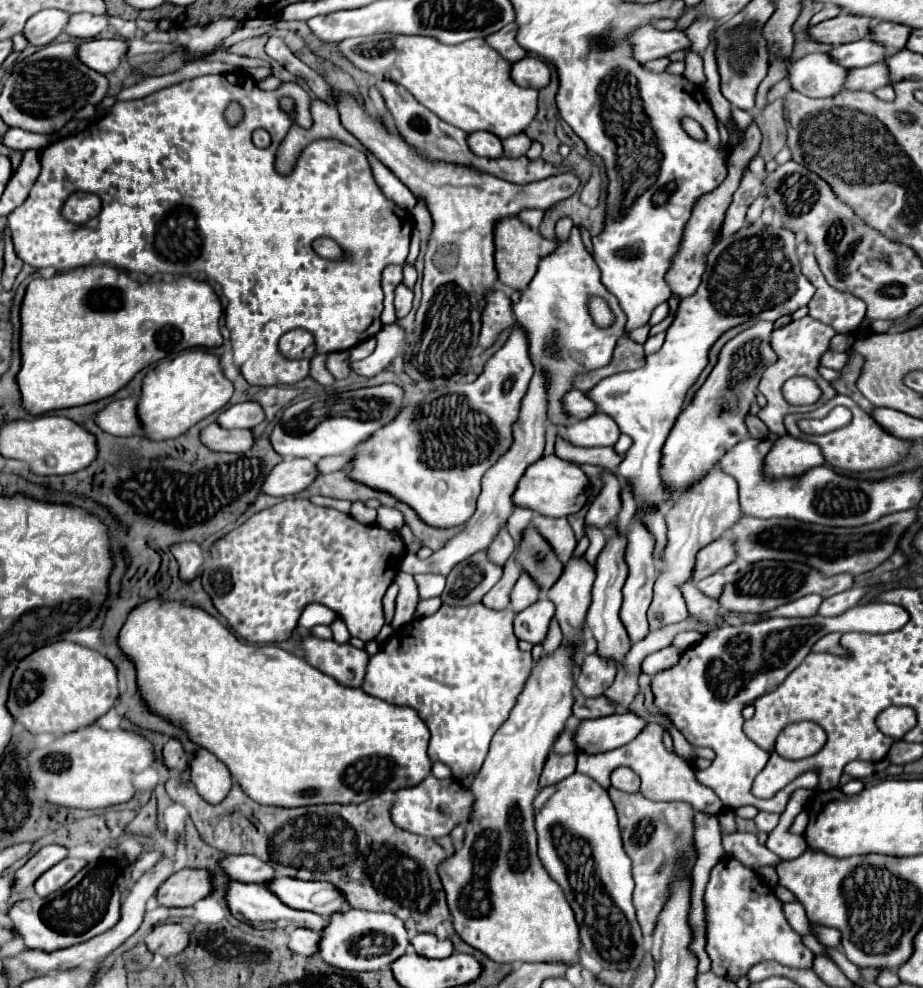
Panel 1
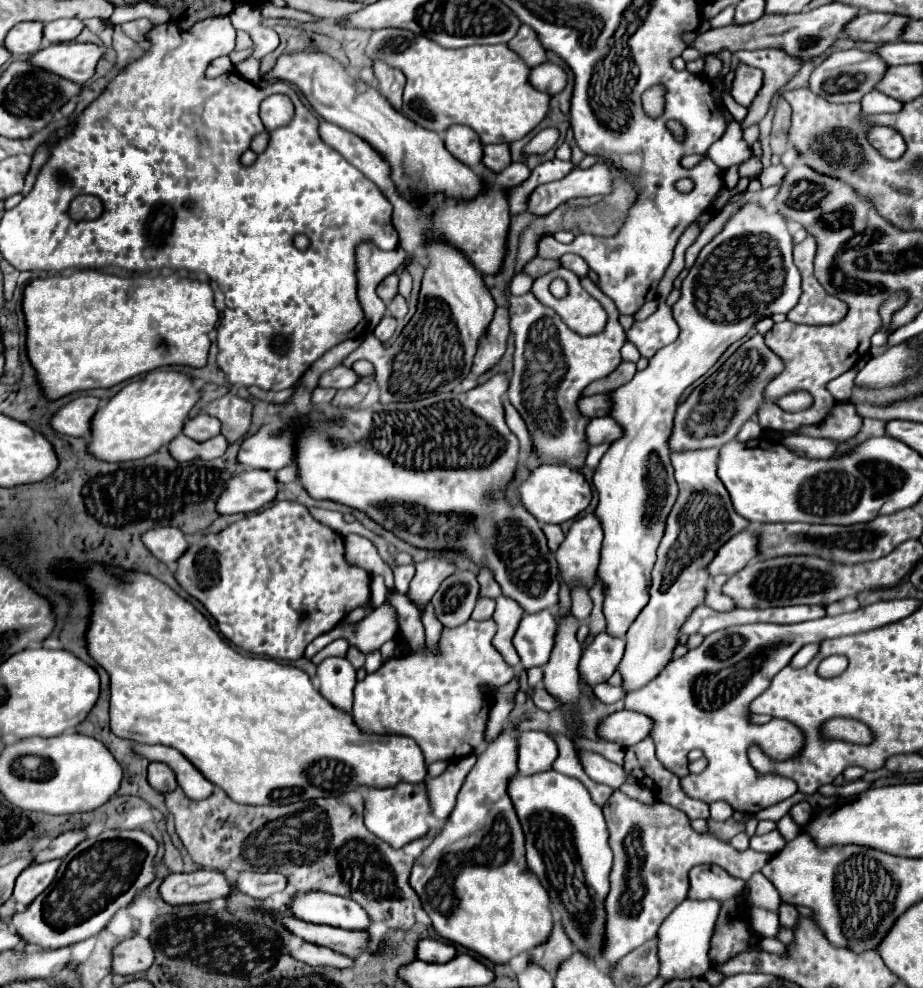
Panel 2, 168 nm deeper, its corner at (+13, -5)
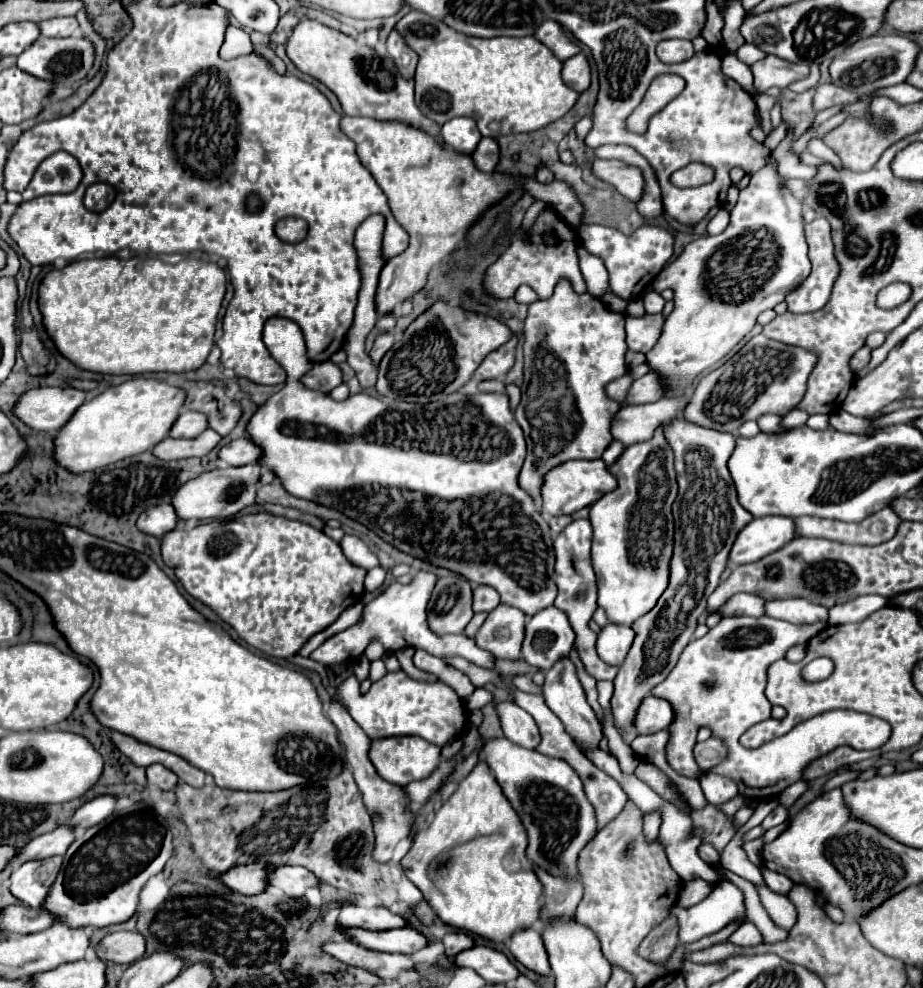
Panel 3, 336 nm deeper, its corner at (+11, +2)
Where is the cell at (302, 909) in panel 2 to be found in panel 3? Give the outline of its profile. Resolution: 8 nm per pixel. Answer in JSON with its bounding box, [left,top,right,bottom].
[338,905,408,931]

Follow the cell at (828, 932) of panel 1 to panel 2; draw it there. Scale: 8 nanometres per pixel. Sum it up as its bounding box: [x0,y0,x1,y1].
[778,904,800,930]

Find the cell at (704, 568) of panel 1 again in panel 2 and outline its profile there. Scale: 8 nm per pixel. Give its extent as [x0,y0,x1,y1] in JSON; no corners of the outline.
[708,530,758,576]

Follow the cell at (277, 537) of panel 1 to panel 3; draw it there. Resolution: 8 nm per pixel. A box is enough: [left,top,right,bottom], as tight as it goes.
[162,511,366,659]

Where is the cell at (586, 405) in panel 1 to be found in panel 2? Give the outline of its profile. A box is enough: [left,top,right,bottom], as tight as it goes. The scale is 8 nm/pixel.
[578,394,608,418]

